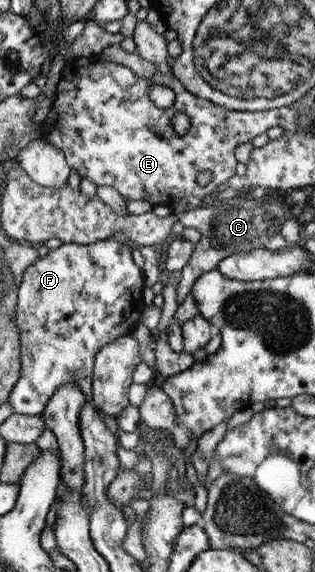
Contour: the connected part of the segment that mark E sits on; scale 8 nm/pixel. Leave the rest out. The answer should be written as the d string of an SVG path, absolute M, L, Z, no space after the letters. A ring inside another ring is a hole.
M99 54L86 57L67 58L62 68L55 97L51 104L51 117L46 117L40 126L39 140L47 140L64 157L66 164L81 179L91 181L95 187L110 186L124 201L141 200L150 206L172 207L183 197L195 196L204 200L207 195L234 175L234 149L239 144L249 143L255 136L268 128L292 128L296 111L280 107L265 111L229 111L199 98L184 89L175 78L156 71L149 78L139 78L135 72L113 60L101 60ZM162 84L174 92L170 108L157 108L149 99L149 88ZM175 113L185 113L189 117L189 129L178 136L172 128L171 119ZM209 172L211 180L202 188L197 186L197 174Z

